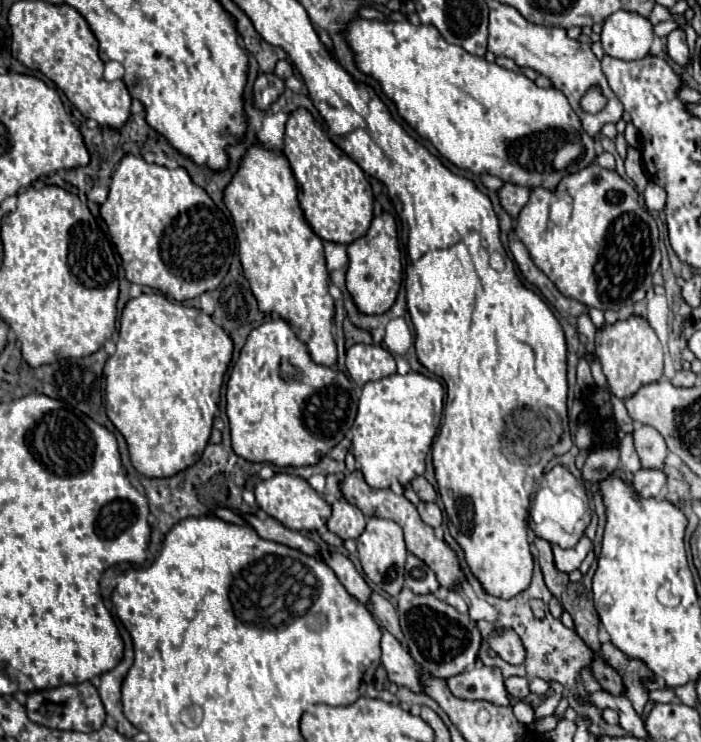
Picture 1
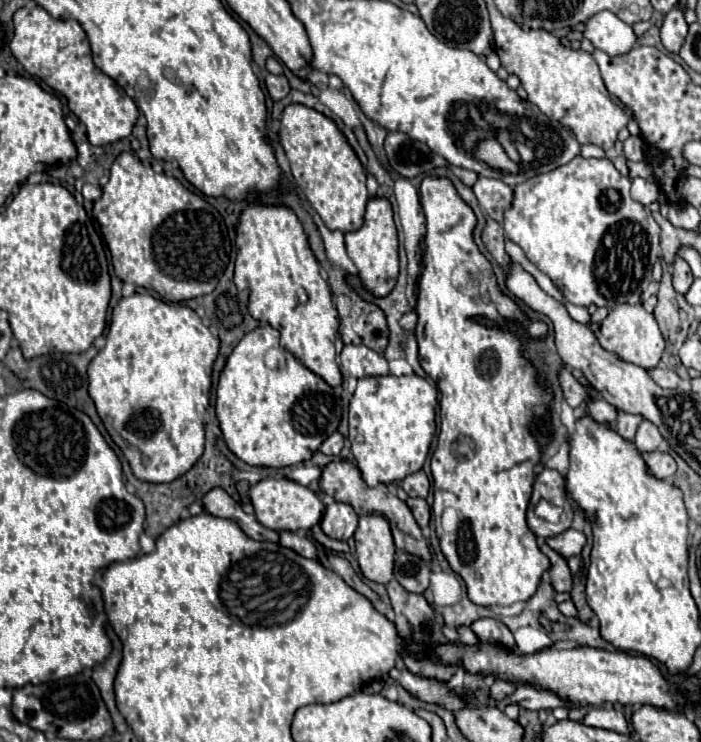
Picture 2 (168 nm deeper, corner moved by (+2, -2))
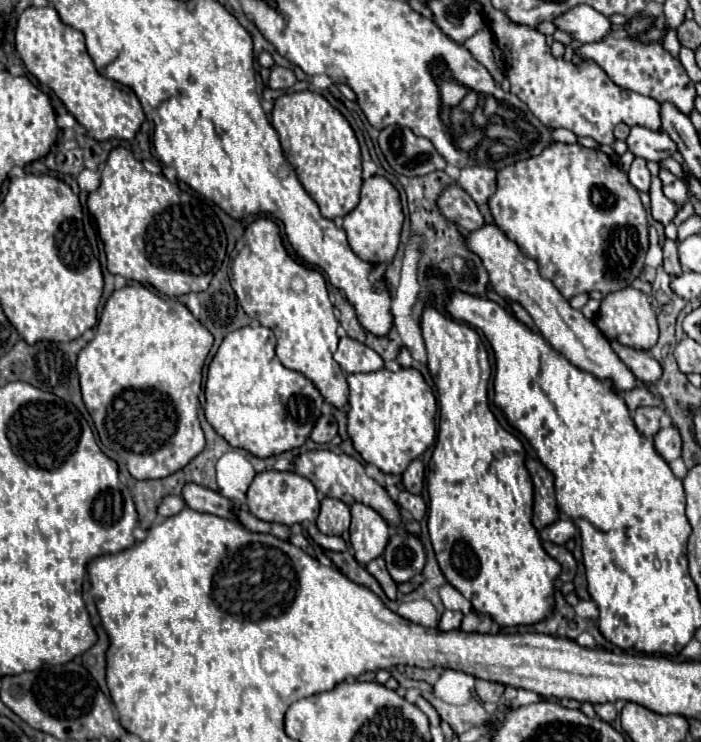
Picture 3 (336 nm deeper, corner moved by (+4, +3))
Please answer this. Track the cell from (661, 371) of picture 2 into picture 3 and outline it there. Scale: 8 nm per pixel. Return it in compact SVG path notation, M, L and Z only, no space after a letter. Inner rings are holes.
M609 338L611 348L615 350L615 354L619 356L619 360L645 384L655 384L661 378L661 366L657 364L657 360L653 360L653 356L649 356L649 352L645 350L635 350L629 346L619 344L617 340Z

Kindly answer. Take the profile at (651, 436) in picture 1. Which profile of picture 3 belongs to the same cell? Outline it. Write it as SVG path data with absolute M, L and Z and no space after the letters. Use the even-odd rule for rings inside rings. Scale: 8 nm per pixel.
M639 406L633 412L633 422L637 424L637 428L639 428L639 432L643 436L653 438L659 432L661 416L663 416L663 408L657 408L657 406Z

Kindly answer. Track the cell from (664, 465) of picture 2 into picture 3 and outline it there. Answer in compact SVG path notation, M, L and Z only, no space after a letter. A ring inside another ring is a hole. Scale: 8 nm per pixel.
M675 426L661 428L659 434L655 436L655 448L667 462L679 458L681 456L681 434L679 434L679 430Z

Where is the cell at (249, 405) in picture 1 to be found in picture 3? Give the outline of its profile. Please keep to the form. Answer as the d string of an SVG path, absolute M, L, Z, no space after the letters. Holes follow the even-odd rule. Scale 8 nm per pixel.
M245 326L237 332L229 332L221 342L217 354L207 368L205 382L205 418L231 446L243 448L259 458L269 458L293 448L299 448L317 418L321 416L323 396L319 390L299 372L285 368L275 356L275 334L265 326Z

